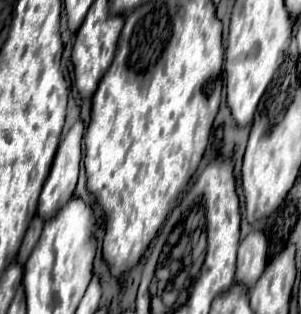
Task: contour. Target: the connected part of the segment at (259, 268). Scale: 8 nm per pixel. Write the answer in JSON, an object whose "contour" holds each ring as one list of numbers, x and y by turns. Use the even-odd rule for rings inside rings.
{"contour":[[260,231,248,233,238,245,236,281,242,281,250,289,266,267,266,253,268,253,266,237]]}

